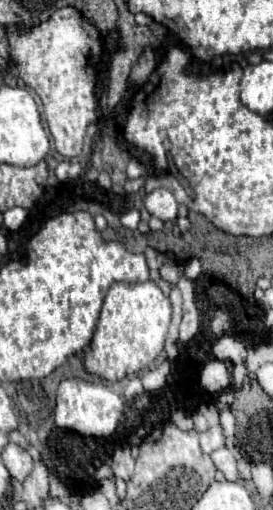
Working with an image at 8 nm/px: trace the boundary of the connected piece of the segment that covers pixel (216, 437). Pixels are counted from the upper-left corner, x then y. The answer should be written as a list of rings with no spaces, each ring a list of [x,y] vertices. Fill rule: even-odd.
[[[214,426],[214,428],[210,428],[210,430],[200,434],[200,448],[202,448],[202,452],[210,454],[210,452],[222,448],[222,446],[224,446],[224,436],[222,436],[222,428],[220,426]]]

